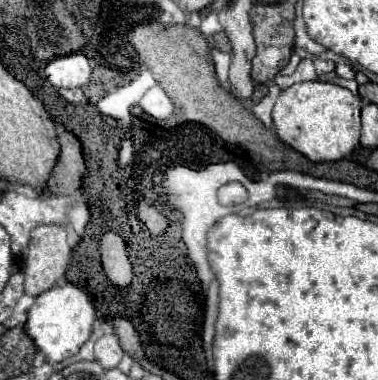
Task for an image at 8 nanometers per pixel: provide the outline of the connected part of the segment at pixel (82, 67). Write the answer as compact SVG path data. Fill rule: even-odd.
M75 52L75 54L51 60L45 66L45 76L55 88L77 88L89 82L91 66L86 56Z

